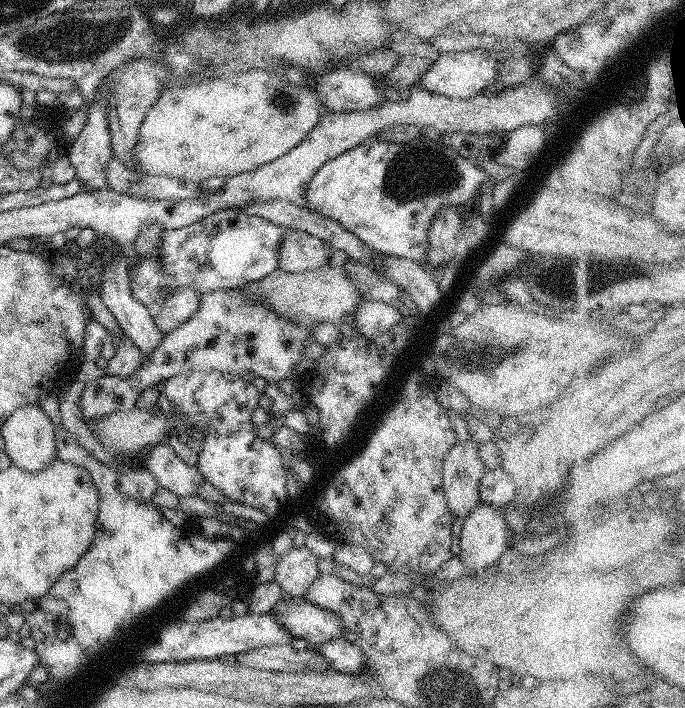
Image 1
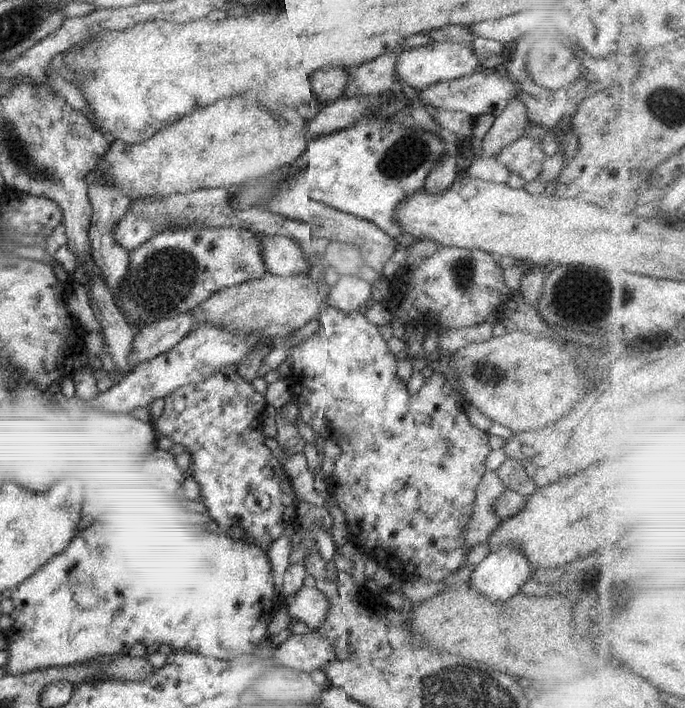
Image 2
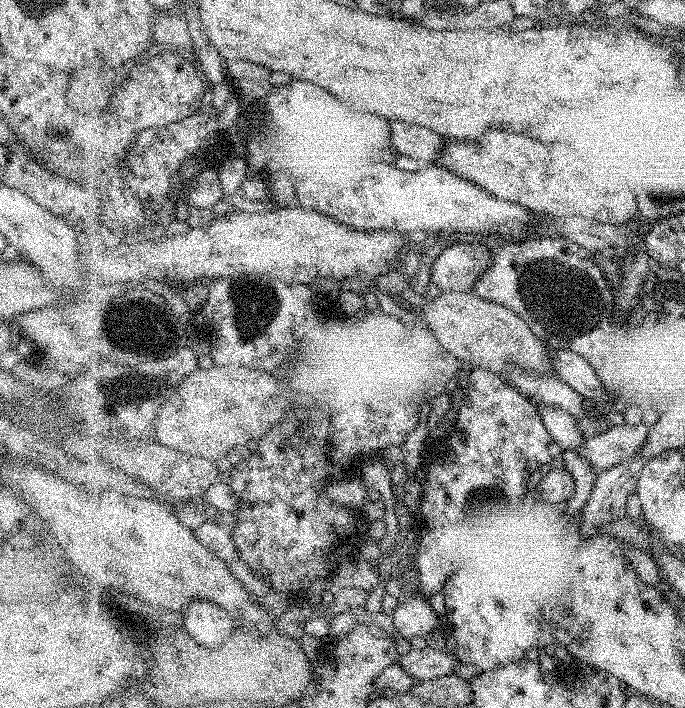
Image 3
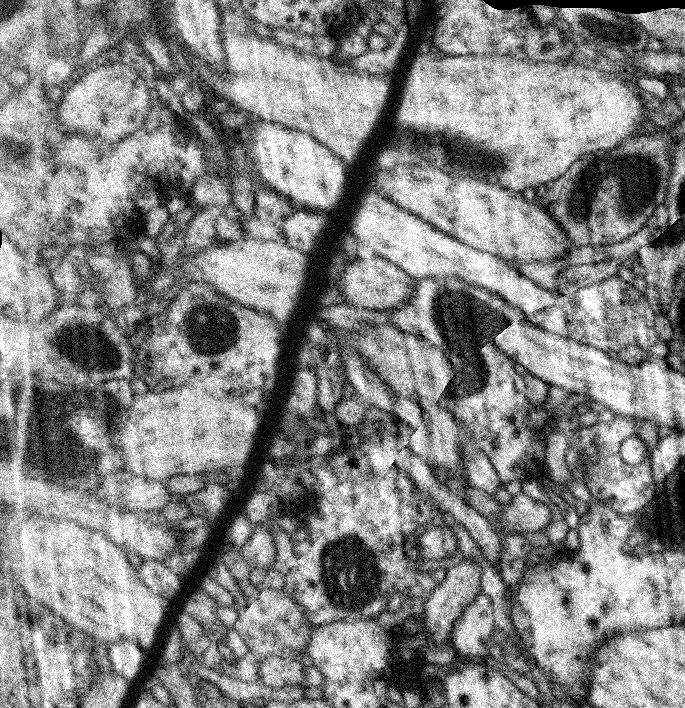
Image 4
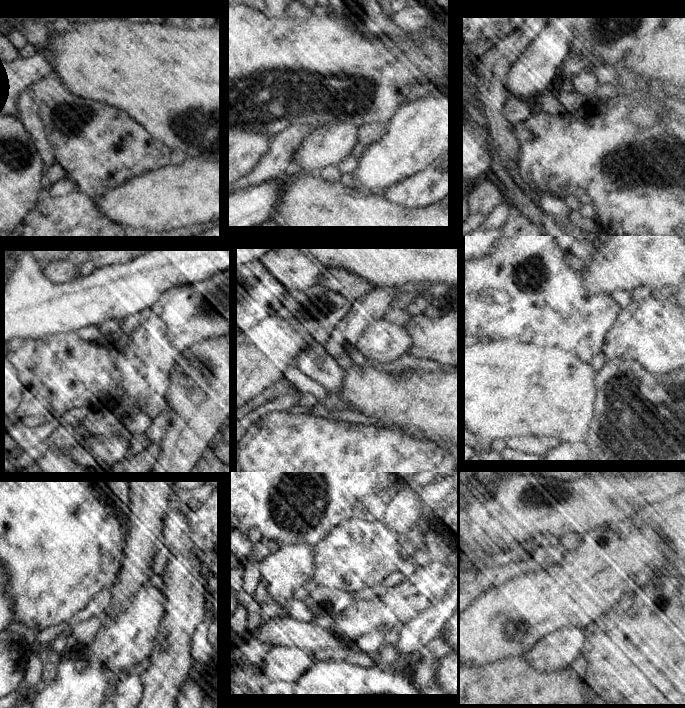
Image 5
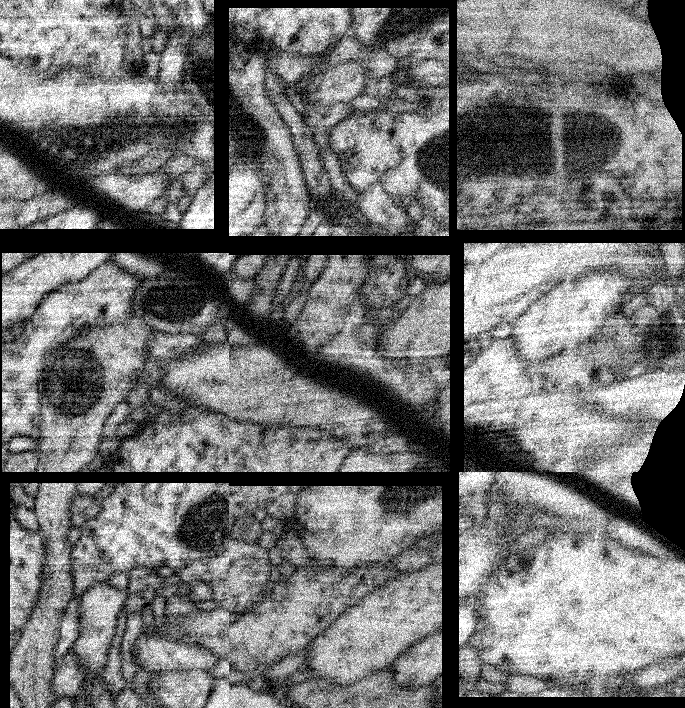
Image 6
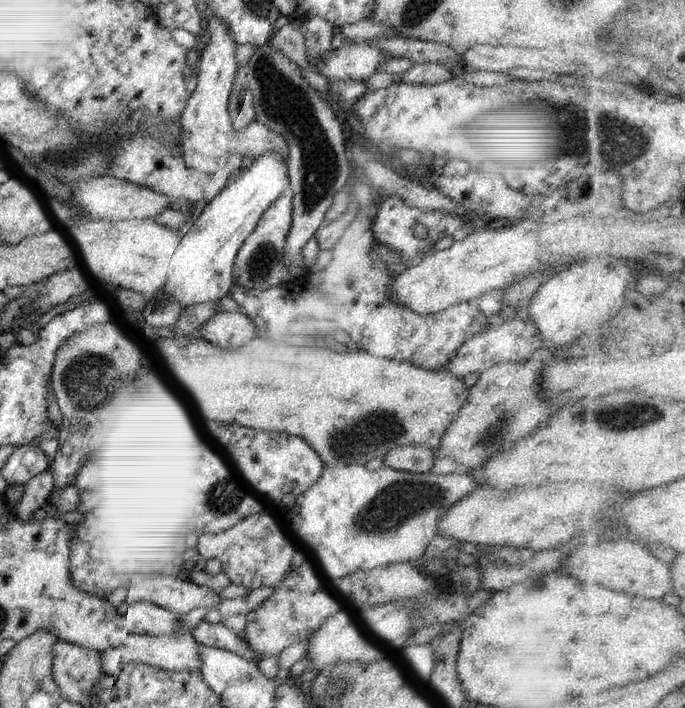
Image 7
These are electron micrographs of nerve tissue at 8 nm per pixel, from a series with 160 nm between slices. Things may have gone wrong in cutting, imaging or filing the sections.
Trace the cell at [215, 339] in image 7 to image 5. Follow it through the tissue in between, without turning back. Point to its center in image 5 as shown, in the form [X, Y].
[383, 342]

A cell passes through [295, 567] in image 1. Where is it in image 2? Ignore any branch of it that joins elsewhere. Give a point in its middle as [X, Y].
[310, 606]

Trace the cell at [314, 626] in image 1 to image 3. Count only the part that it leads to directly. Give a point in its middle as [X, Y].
[429, 664]

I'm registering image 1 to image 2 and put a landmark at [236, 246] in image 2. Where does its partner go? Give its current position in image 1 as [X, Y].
[232, 243]

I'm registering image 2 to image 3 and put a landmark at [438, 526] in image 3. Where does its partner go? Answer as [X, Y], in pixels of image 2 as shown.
[267, 514]

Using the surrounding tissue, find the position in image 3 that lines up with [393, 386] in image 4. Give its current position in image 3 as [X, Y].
[493, 362]

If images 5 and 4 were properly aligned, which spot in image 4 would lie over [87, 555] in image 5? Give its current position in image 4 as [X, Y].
[546, 637]

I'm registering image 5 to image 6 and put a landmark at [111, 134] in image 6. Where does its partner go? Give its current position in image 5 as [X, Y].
[276, 92]

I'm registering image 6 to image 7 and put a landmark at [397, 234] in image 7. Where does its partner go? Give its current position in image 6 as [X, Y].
[356, 291]

